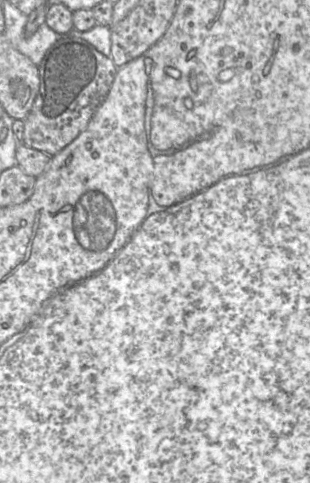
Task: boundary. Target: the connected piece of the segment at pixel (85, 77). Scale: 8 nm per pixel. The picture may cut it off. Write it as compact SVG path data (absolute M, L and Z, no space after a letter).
M63 36L46 52L38 65L40 87L25 117L23 144L55 156L69 145L87 126L106 98L118 68L111 57L100 53L86 40Z

